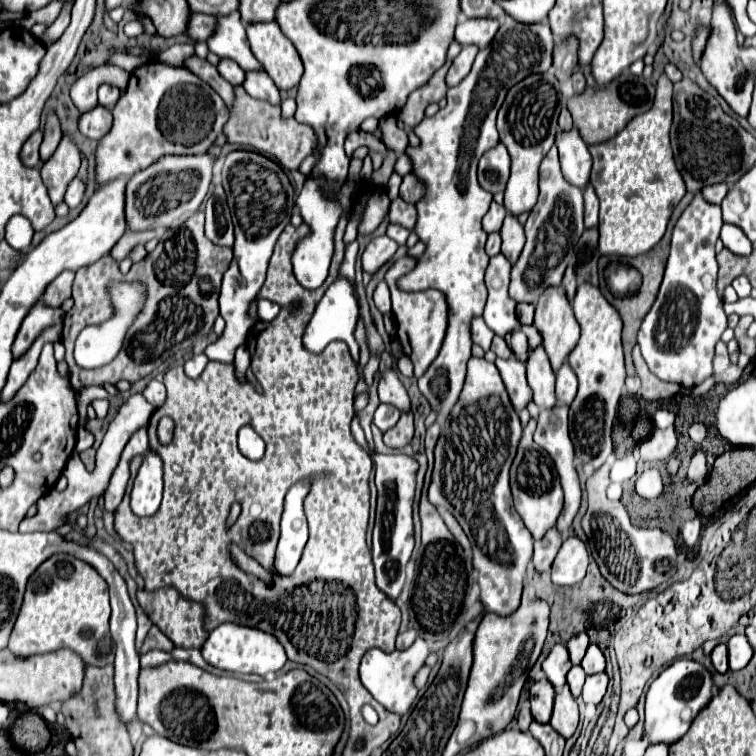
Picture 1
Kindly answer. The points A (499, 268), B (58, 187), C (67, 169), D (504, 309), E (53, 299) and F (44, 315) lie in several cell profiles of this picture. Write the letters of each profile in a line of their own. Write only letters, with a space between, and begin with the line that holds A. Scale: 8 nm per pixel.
A D
B C
E
F

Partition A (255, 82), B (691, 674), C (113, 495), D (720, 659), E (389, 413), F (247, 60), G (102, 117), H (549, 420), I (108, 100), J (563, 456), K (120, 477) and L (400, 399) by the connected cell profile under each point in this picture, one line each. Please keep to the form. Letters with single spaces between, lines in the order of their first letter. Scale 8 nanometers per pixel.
A
B
C K
D
E
F
G
H J
I
L

